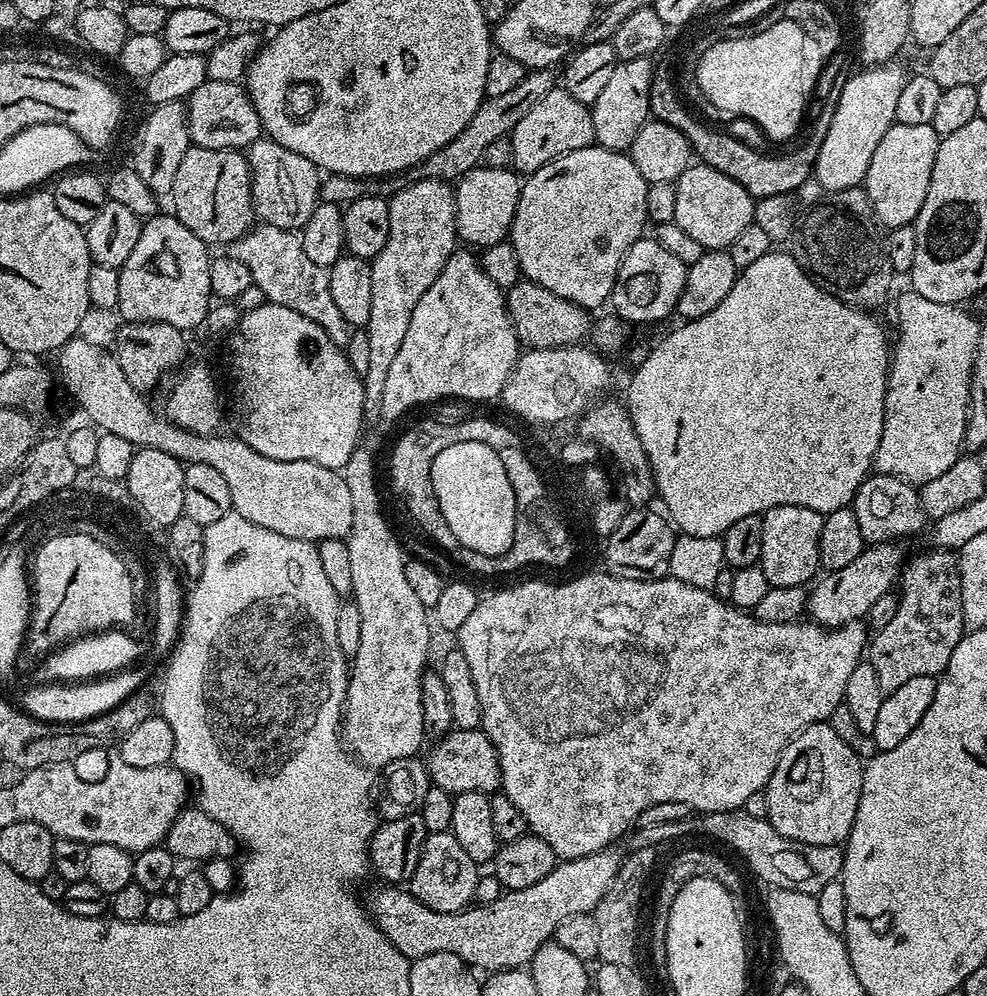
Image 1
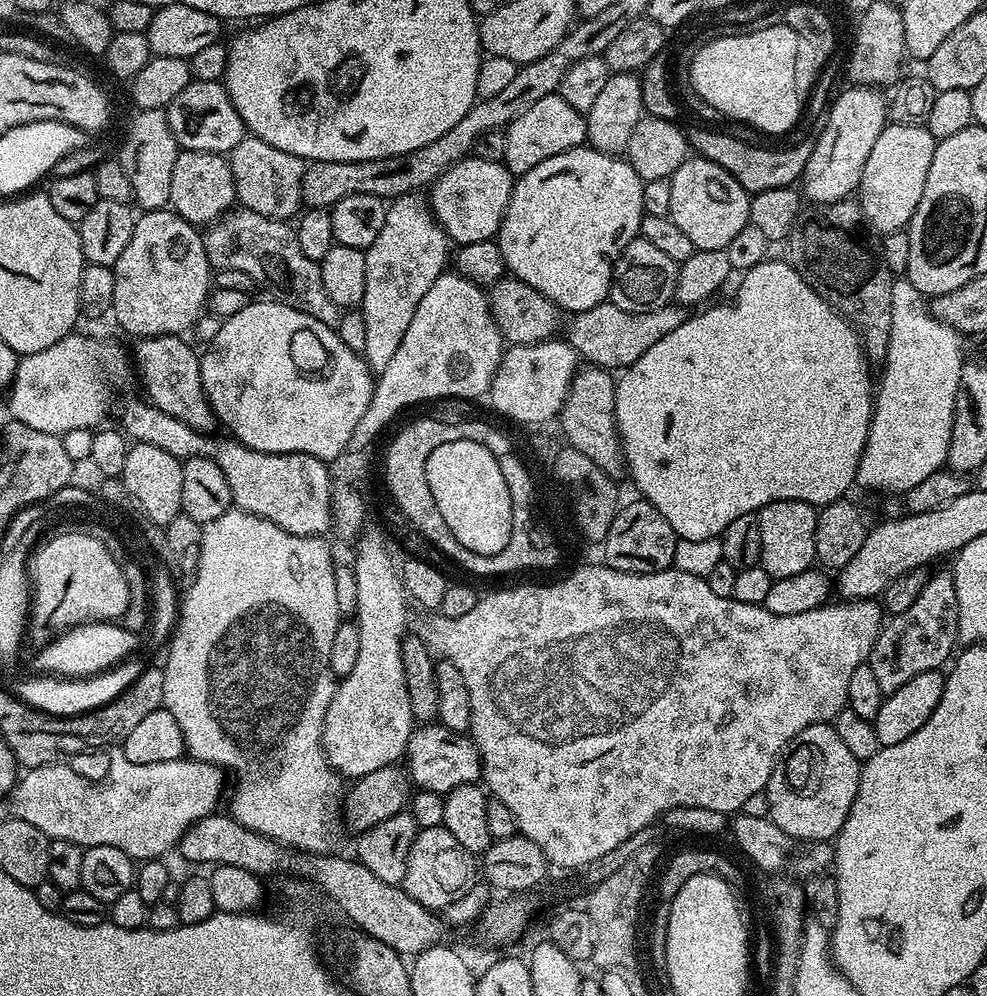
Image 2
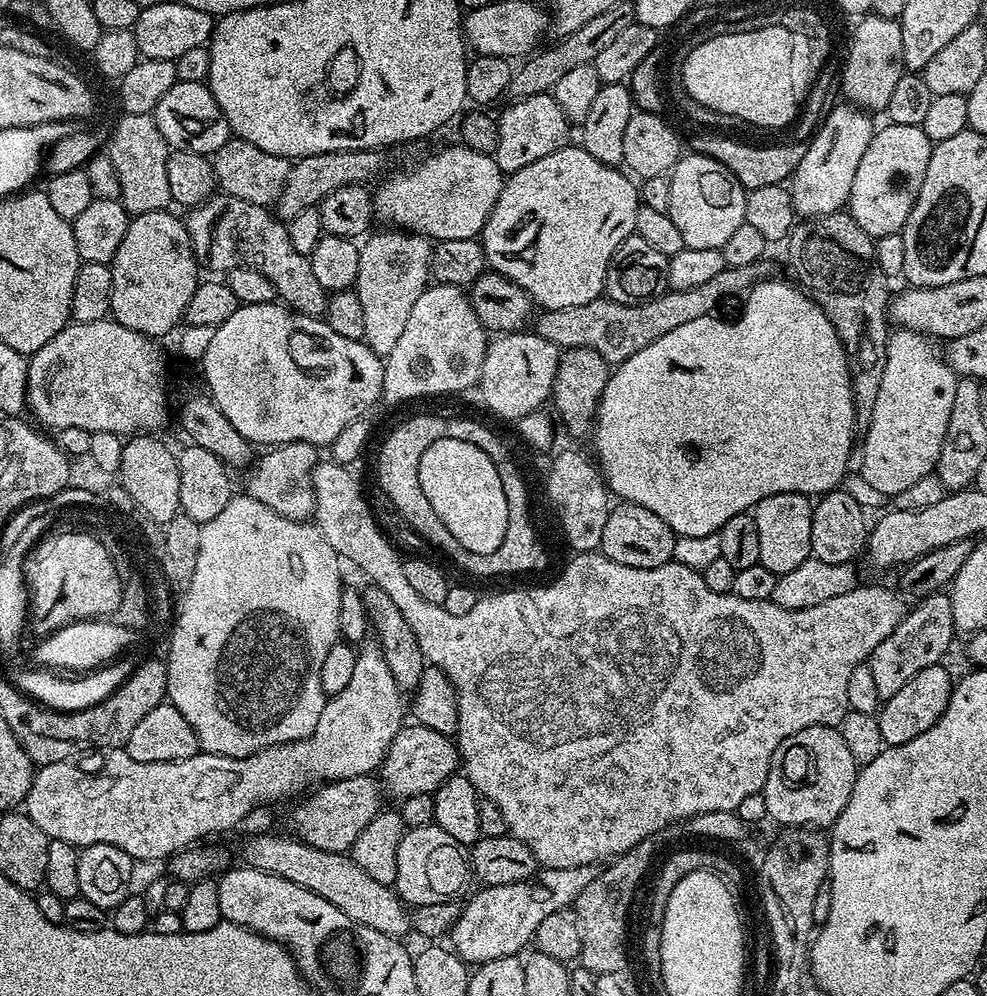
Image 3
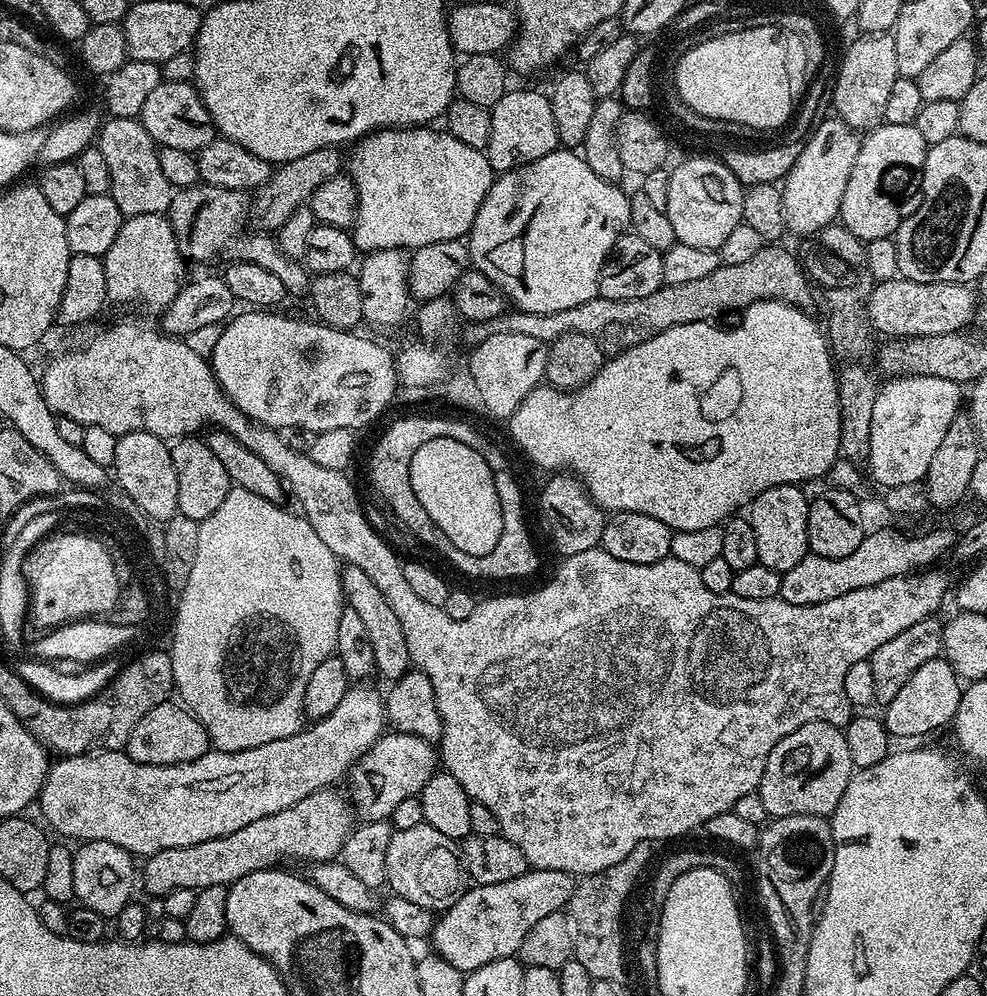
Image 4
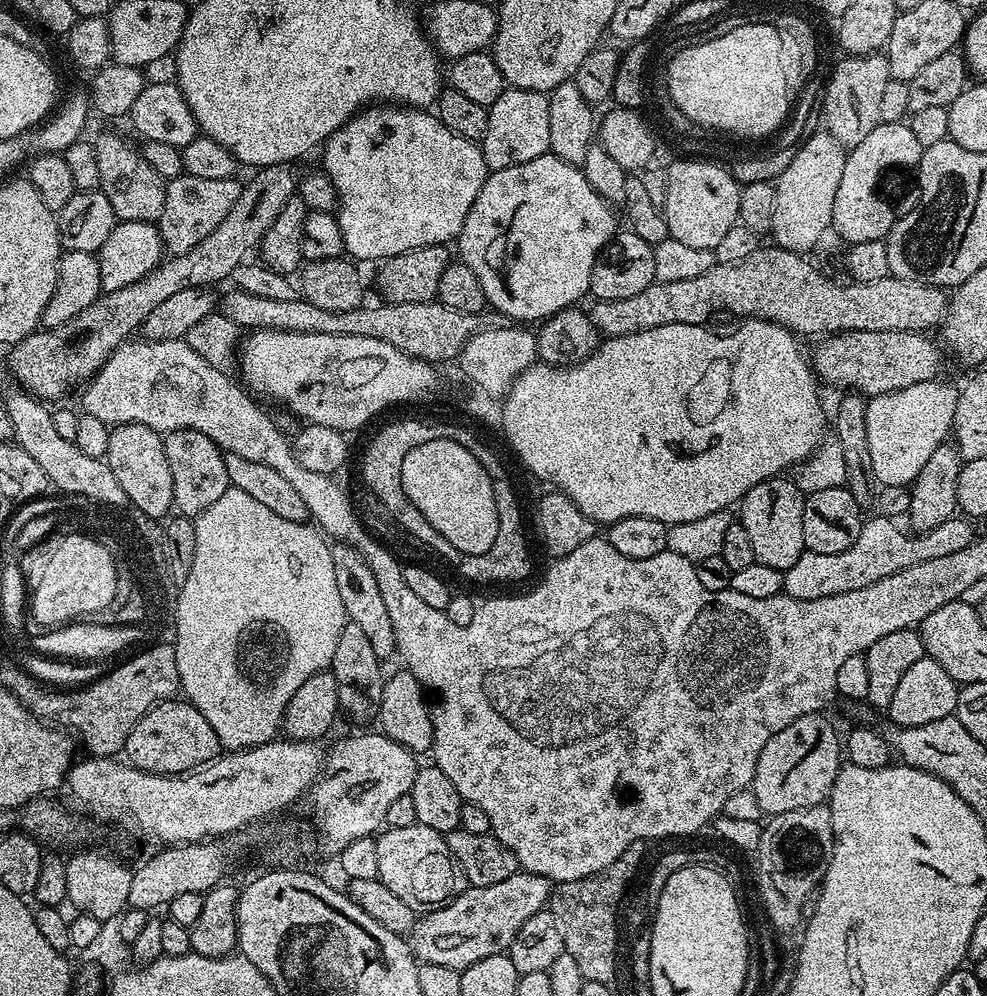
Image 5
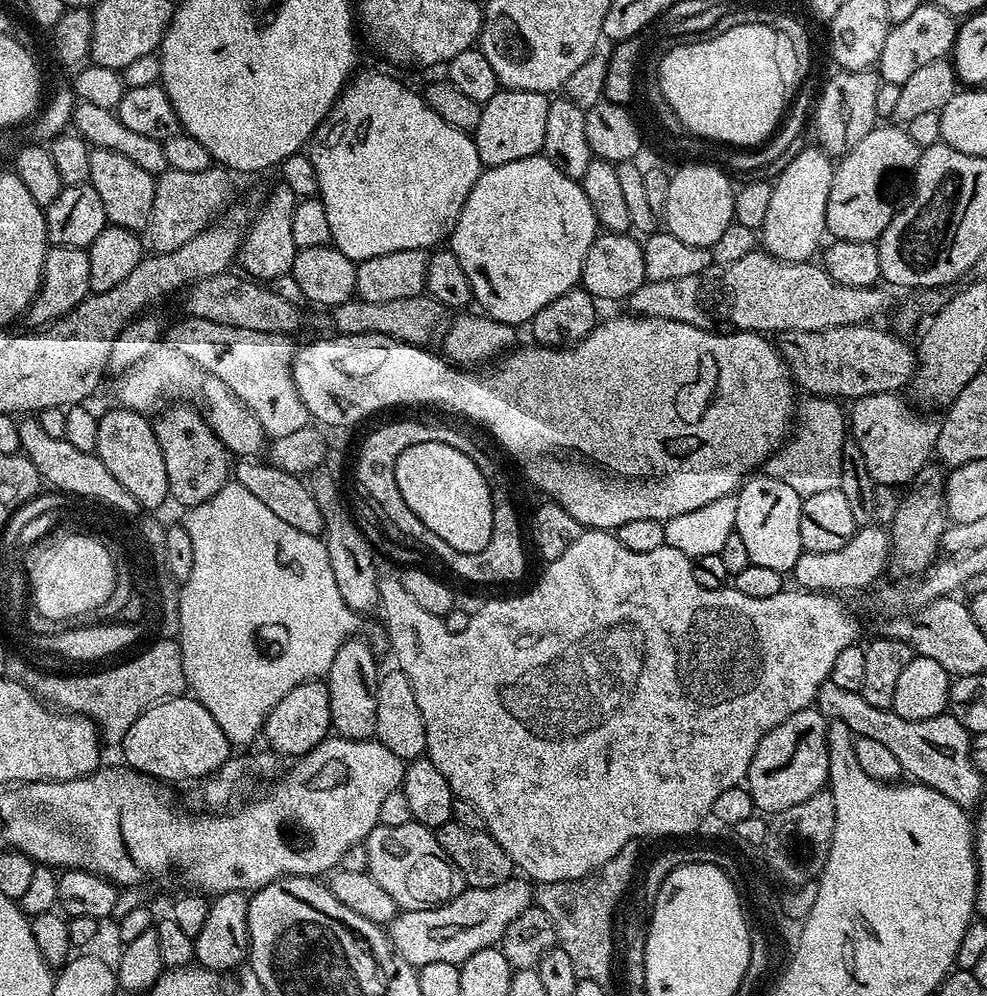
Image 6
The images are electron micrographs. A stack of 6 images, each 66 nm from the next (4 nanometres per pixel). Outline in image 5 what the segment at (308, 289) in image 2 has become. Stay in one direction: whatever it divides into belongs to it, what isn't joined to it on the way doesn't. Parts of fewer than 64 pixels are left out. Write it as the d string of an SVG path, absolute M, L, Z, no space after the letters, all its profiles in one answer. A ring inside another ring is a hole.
M181 174L165 183L166 204L162 206L158 227L165 249L171 255L181 256L194 250L194 246L198 246L198 242L202 242L202 238L206 238L206 234L214 231L218 222L226 218L226 214L230 214L230 206L238 202L238 194L242 187L241 181L237 180L236 178L194 178Z

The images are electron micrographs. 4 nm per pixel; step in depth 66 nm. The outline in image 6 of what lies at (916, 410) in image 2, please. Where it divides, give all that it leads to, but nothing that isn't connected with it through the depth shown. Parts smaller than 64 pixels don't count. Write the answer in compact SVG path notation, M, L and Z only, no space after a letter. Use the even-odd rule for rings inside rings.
M895 392L860 396L850 404L850 436L866 457L866 466L877 484L907 485L933 459L939 423L919 420L908 412Z

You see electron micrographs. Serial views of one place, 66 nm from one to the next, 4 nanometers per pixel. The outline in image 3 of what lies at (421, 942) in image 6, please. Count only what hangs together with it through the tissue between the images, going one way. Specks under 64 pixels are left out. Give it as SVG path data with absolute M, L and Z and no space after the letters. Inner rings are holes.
M599 863L577 868L544 868L538 878L514 882L510 886L481 887L481 892L477 896L469 895L468 904L466 900L461 907L458 922L454 922L450 933L451 947L461 960L472 966L523 953L533 943L538 926L550 914L572 908L578 894L598 878L601 870Z

